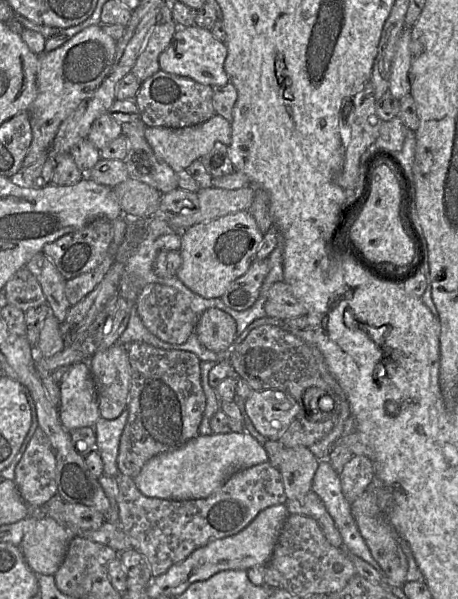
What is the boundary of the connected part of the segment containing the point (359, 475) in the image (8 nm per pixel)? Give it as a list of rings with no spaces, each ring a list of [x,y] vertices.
[[[354,455],[340,473],[342,492],[351,504],[375,477],[373,462],[365,455]]]

